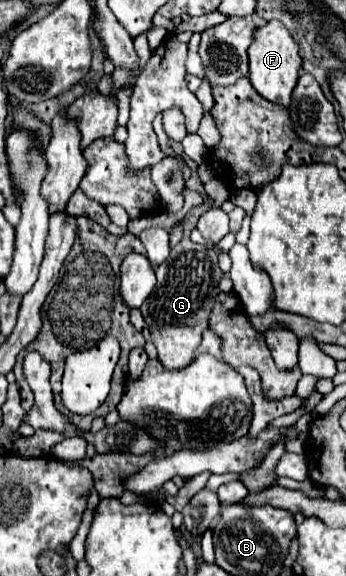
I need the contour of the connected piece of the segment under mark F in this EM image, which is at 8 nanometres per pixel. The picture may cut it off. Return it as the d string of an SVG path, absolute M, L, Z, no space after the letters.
M272 20L262 28L258 28L256 40L250 46L250 74L248 74L256 92L274 104L290 106L290 96L298 84L300 70L302 70L302 56L298 52L298 44L290 36L290 32L282 26L282 22Z

